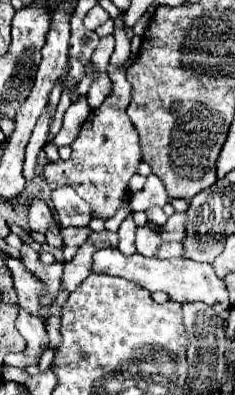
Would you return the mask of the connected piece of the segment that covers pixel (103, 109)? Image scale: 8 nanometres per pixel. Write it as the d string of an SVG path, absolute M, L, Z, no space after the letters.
M109 65L109 77L113 81L113 91L101 103L101 107L89 113L79 131L79 137L71 145L71 159L49 163L45 167L45 179L49 187L75 187L77 195L91 205L93 219L109 219L125 201L129 201L129 179L137 173L137 167L141 163L139 135L135 133L131 119L127 117L131 83L127 81L123 67Z

